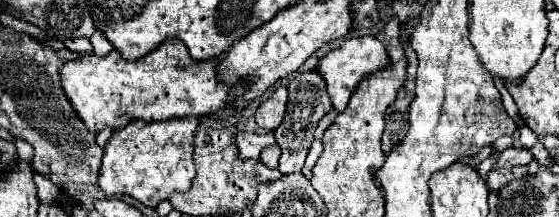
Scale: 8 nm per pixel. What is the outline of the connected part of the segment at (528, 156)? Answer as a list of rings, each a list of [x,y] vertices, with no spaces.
[[[506,149],[498,153],[498,159],[494,167],[516,167],[516,165],[528,165],[532,161],[532,153],[528,149]]]

